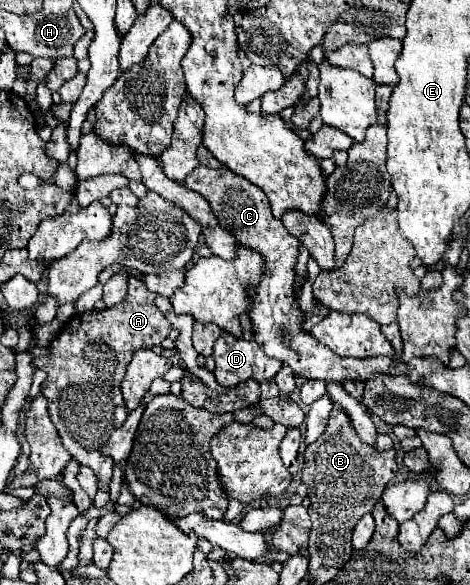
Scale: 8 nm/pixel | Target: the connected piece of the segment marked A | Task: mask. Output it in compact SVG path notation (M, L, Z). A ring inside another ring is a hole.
M141 279L129 281L125 301L105 311L75 313L51 341L49 353L35 359L35 365L47 373L41 393L49 403L49 417L59 431L61 443L75 461L93 469L97 487L105 493L109 493L113 461L101 455L101 447L127 417L121 397L125 369L135 351L161 345L171 331L171 323L155 305L155 297Z

